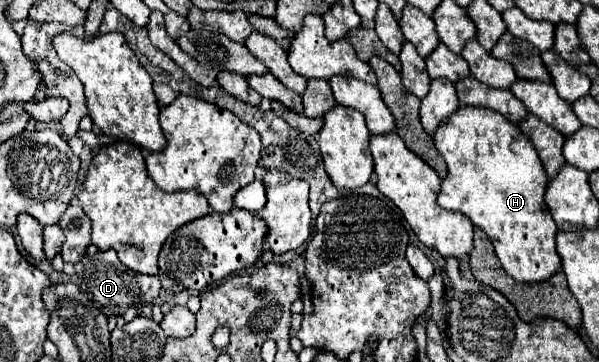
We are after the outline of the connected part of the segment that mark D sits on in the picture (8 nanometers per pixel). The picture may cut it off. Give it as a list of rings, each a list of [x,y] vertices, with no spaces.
[[[99,251],[93,257],[83,257],[79,263],[75,263],[75,271],[79,277],[81,293],[107,317],[121,315],[129,321],[139,315],[139,309],[145,303],[149,303],[151,299],[157,299],[161,291],[159,277],[131,271],[117,259],[115,251]]]

